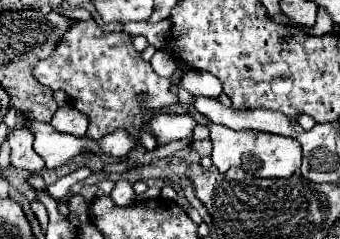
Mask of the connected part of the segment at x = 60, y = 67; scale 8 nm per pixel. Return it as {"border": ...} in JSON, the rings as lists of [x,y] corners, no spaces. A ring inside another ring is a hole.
{"border":[[[93,18],[77,22],[61,38],[57,50],[35,66],[33,74],[51,90],[67,92],[73,106],[91,120],[85,134],[85,138],[91,140],[101,140],[115,128],[125,128],[137,136],[137,130],[143,124],[141,108],[163,108],[177,104],[177,96],[169,92],[167,78],[157,76],[151,64],[141,60],[139,52],[131,44],[131,36],[127,32],[103,32]],[[139,92],[147,94],[143,106],[135,98]]]}

